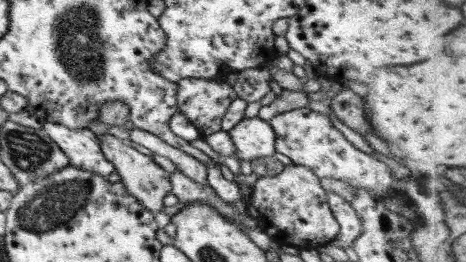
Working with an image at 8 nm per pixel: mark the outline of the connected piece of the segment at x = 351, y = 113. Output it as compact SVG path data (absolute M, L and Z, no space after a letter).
M344 86L341 92L338 92L329 101L329 106L333 115L347 125L349 129L353 129L360 135L365 135L367 131L371 131L371 127L367 125L365 117L363 117L363 101L361 97L353 95L349 89Z

